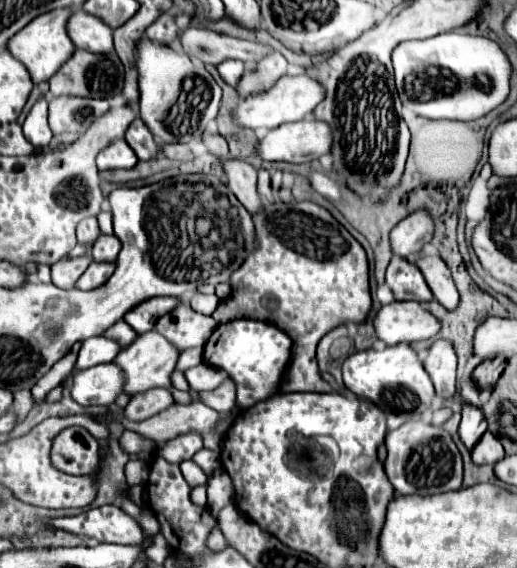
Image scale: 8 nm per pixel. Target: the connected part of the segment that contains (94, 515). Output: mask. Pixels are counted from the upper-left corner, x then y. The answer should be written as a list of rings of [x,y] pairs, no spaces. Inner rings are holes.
[[[117,505],[97,507],[75,517],[57,517],[45,523],[53,529],[81,533],[85,537],[97,539],[99,543],[141,545],[141,541],[145,539],[137,521],[121,511]]]

